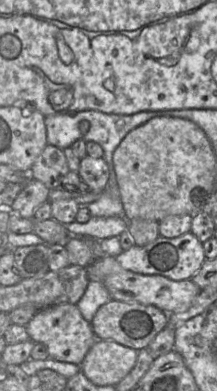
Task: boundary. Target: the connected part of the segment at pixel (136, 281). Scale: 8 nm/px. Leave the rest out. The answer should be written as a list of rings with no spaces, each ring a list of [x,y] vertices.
[[[125,269],[106,277],[103,284],[112,300],[153,305],[167,314],[185,312],[201,292],[191,279],[175,281],[161,275],[143,275]]]

